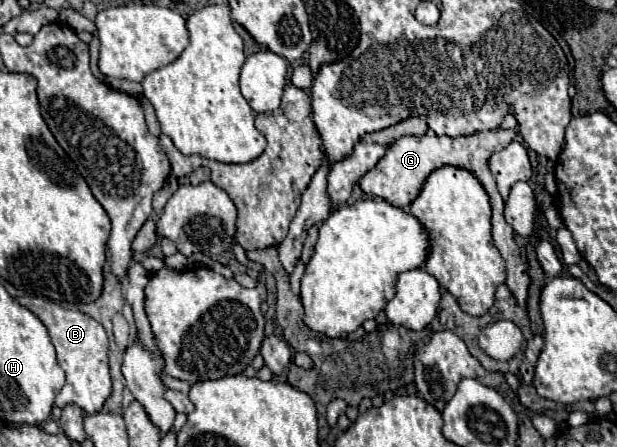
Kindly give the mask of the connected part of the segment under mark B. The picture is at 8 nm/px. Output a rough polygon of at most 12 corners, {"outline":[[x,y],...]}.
{"outline":[[21,296],[67,374],[55,404],[99,412],[111,396],[109,340],[83,312]]}

